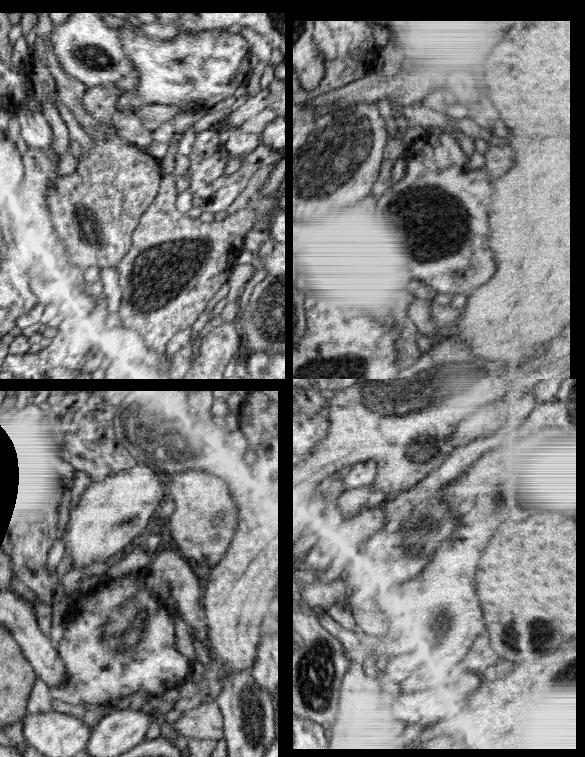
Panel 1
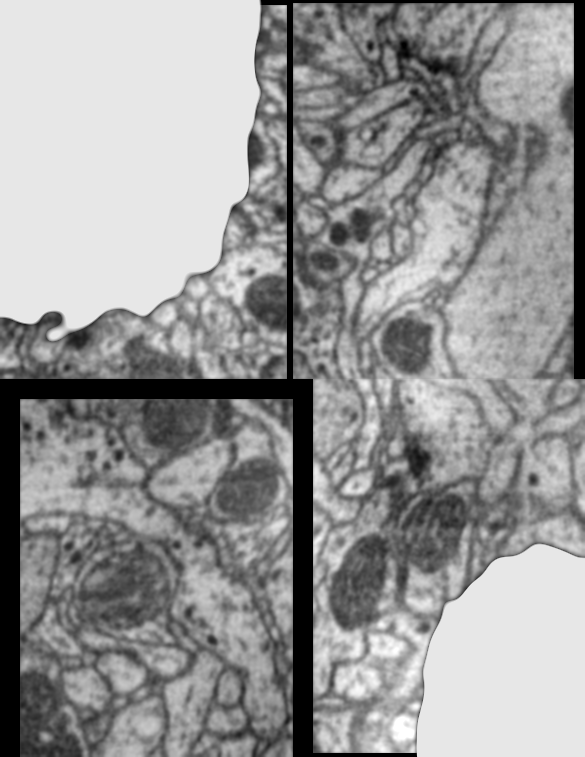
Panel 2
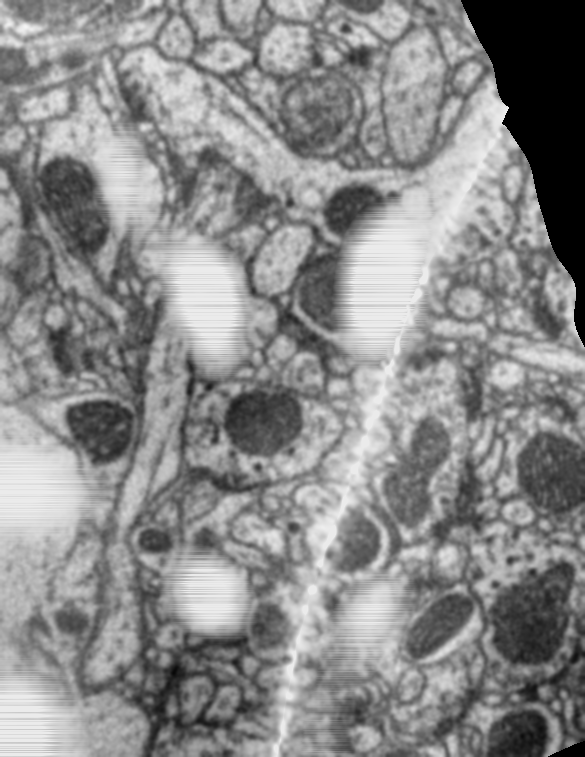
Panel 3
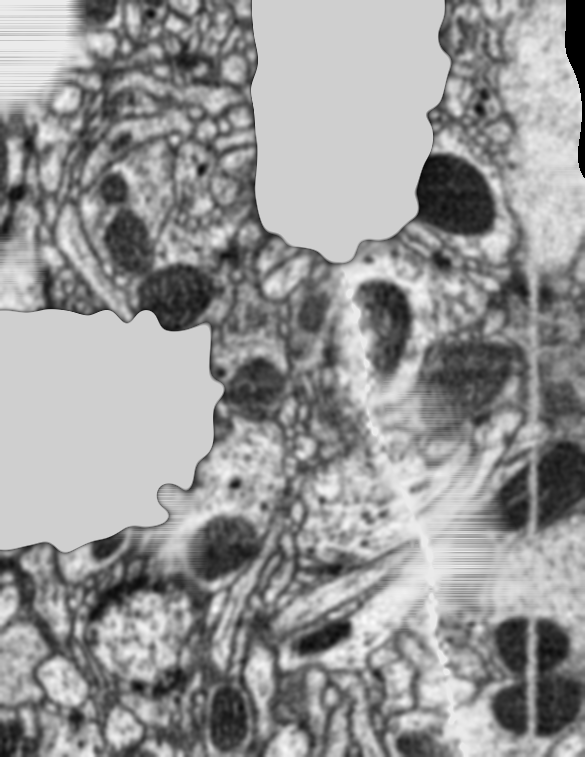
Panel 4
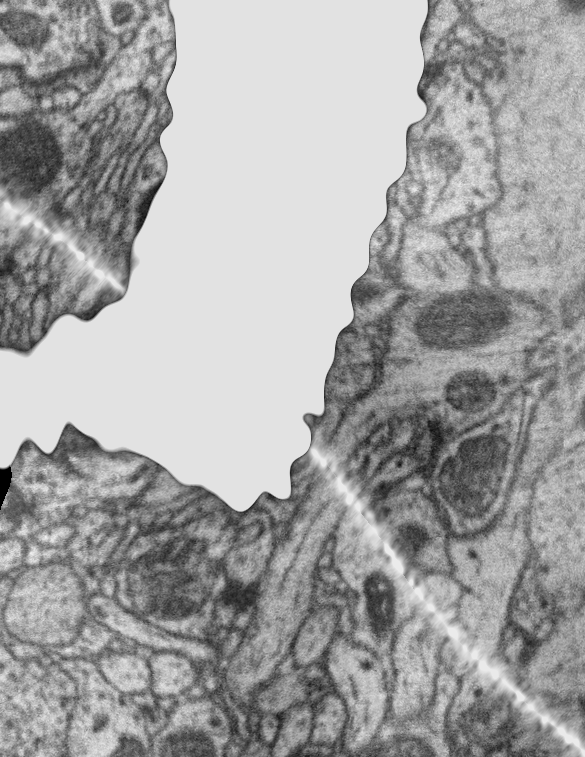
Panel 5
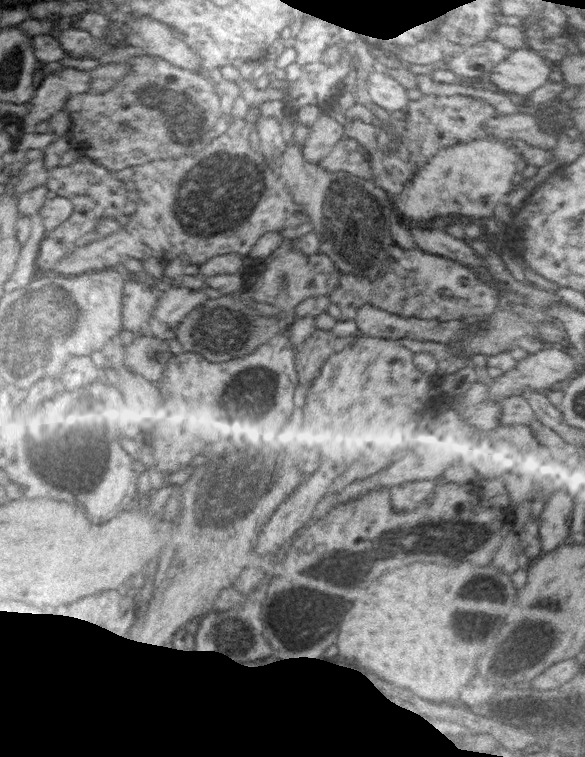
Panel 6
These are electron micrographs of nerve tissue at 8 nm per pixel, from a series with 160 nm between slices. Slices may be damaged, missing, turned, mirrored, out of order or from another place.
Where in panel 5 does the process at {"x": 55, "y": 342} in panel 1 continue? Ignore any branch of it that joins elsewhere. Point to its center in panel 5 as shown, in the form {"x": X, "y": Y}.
{"x": 77, "y": 286}

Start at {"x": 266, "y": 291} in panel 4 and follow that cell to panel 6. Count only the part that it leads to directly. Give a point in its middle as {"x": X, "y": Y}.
{"x": 180, "y": 300}

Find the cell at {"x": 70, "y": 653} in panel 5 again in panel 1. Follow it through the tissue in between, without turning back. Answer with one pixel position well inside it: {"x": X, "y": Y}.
{"x": 119, "y": 645}

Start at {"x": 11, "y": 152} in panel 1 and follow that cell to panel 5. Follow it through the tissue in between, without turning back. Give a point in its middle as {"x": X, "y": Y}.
{"x": 14, "y": 101}

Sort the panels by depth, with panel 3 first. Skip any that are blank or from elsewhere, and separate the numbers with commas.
3, 2, 5, 1, 6, 4

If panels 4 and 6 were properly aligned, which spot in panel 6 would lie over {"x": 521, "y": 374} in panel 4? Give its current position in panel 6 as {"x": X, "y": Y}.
{"x": 219, "y": 534}

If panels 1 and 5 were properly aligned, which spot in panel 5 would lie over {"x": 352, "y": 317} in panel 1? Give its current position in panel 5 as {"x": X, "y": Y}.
{"x": 384, "y": 229}

